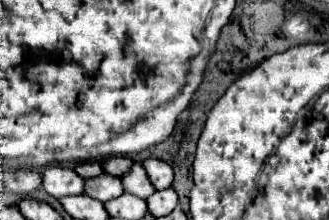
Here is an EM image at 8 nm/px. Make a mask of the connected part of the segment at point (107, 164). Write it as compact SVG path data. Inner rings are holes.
M112 156L112 158L106 158L104 162L102 162L102 166L106 168L106 174L112 174L112 176L124 176L126 172L130 172L130 168L132 168L132 160L130 158L126 158L126 156Z

